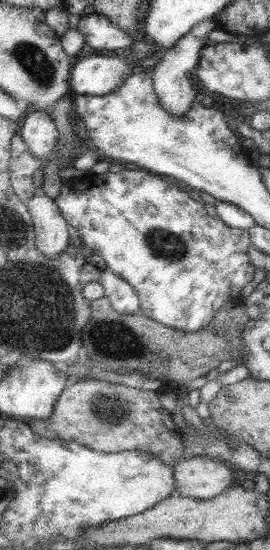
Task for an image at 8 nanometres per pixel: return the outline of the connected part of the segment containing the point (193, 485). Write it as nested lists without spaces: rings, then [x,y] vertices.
[[[188,457],[172,465],[174,489],[170,497],[192,497],[196,501],[208,501],[232,487],[234,471],[222,461],[212,457]]]

